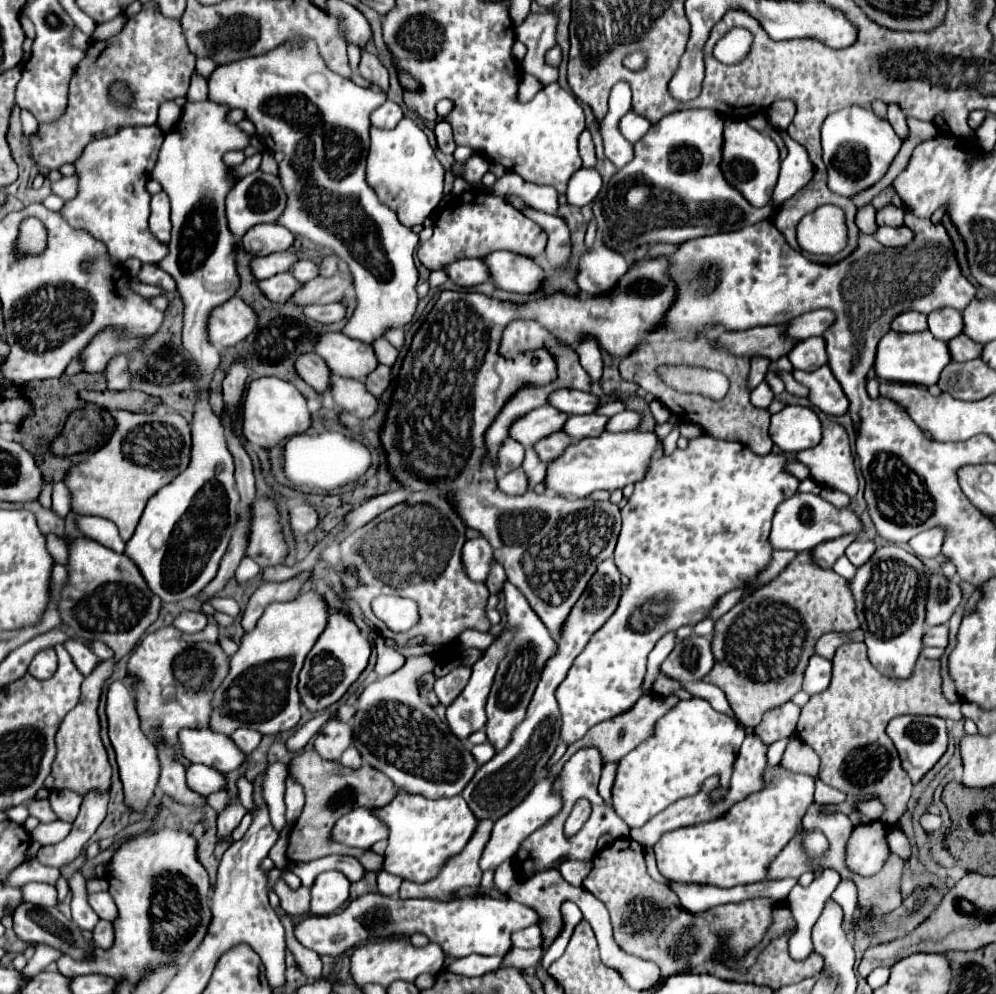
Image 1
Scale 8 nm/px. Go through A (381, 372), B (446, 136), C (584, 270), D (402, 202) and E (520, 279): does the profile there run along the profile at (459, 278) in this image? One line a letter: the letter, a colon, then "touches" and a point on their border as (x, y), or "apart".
A: apart
B: apart
C: apart
D: apart
E: touches (487, 268)

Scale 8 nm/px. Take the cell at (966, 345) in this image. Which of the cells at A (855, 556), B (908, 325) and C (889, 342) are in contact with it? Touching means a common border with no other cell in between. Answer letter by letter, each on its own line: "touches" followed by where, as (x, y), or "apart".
A: apart
B: apart
C: touches (948, 351)

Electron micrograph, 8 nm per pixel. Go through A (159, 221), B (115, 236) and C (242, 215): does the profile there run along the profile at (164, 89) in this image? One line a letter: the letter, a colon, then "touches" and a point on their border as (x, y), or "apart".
A: apart
B: touches (112, 134)
C: apart

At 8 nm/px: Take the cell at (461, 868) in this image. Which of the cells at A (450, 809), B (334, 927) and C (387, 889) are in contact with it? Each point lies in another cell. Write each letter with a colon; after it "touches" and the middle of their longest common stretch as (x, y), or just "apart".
A: touches (445, 860)
B: touches (425, 898)
C: touches (400, 887)

